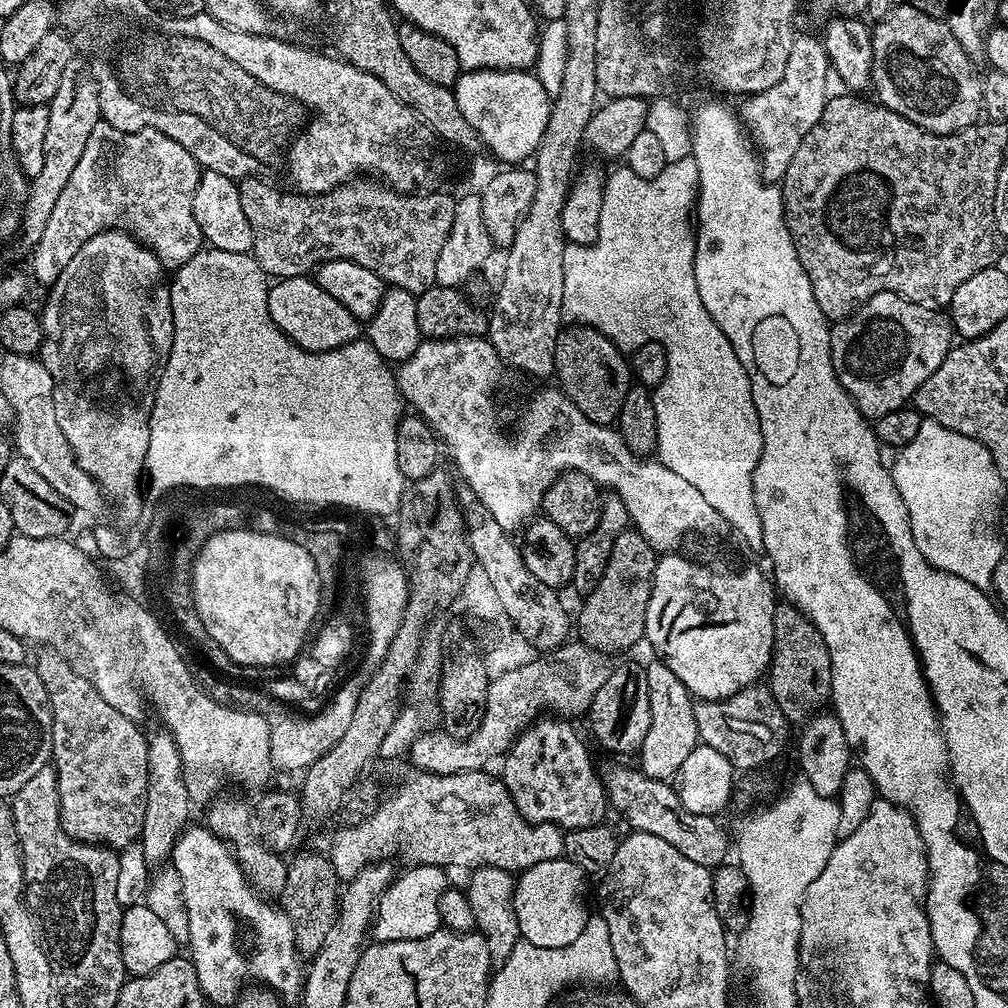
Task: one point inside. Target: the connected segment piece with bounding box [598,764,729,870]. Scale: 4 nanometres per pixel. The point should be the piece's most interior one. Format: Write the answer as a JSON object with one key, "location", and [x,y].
{"location":[652,806]}

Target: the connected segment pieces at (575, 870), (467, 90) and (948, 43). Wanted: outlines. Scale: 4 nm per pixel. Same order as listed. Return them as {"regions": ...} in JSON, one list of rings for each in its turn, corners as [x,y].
{"regions":[[[[563,856],[538,862],[519,873],[513,900],[521,939],[540,949],[561,949],[582,934],[590,915],[587,873]]],[[[478,68],[461,71],[457,78],[454,91],[458,110],[462,111],[462,118],[474,127],[479,134],[481,143],[490,148],[491,152],[500,158],[504,164],[520,164],[526,158],[531,159],[536,148],[540,145],[542,134],[545,133],[546,122],[549,121],[549,110],[552,100],[542,82],[531,71],[499,72],[496,68]]],[[[901,2],[896,9],[888,12],[887,15],[879,17],[875,21],[872,28],[872,83],[871,87],[876,88],[875,99],[884,107],[894,110],[898,114],[902,114],[902,118],[906,118],[910,122],[914,122],[918,126],[925,128],[927,132],[936,132],[938,135],[950,134],[951,132],[961,132],[966,126],[977,123],[981,119],[982,109],[980,106],[980,82],[981,73],[976,73],[977,65],[966,54],[966,50],[962,50],[962,46],[958,46],[958,38],[954,38],[954,34],[948,28],[947,23],[943,19],[936,19],[924,14],[922,10],[915,9],[914,6],[907,2]]]]}

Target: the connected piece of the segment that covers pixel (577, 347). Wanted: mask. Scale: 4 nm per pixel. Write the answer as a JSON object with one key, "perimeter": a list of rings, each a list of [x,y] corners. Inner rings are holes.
{"perimeter":[[[574,322],[555,338],[554,362],[554,380],[564,396],[595,424],[613,425],[632,385],[631,367],[623,351],[600,331]]]}

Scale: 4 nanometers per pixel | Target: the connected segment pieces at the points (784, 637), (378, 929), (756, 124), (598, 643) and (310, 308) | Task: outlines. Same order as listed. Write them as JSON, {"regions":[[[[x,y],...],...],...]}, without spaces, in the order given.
{"regions":[[[[787,602],[781,603],[774,614],[772,661],[768,663],[766,686],[774,694],[774,702],[778,702],[778,710],[785,712],[796,726],[803,725],[832,695],[830,650],[826,650],[826,642],[814,622]]],[[[418,864],[407,868],[406,872],[399,873],[393,879],[391,886],[377,899],[372,923],[375,941],[421,940],[441,929],[437,903],[448,886],[445,869],[436,864]]],[[[797,35],[790,46],[790,58],[786,58],[786,74],[782,74],[782,78],[774,82],[774,86],[770,86],[768,90],[751,93],[745,99],[748,101],[738,108],[739,115],[750,129],[751,139],[758,149],[765,180],[783,181],[790,166],[790,158],[794,158],[798,146],[802,146],[802,138],[806,138],[814,122],[822,118],[824,104],[829,99],[826,94],[826,74],[829,69],[823,39],[819,35]]],[[[624,529],[611,544],[606,569],[594,590],[583,597],[583,604],[575,617],[577,635],[584,644],[605,654],[622,652],[643,641],[646,606],[649,605],[653,572],[658,556],[636,529]]],[[[287,276],[268,289],[271,320],[288,338],[308,352],[328,352],[359,339],[361,323],[340,302],[322,290],[310,276]]]]}

